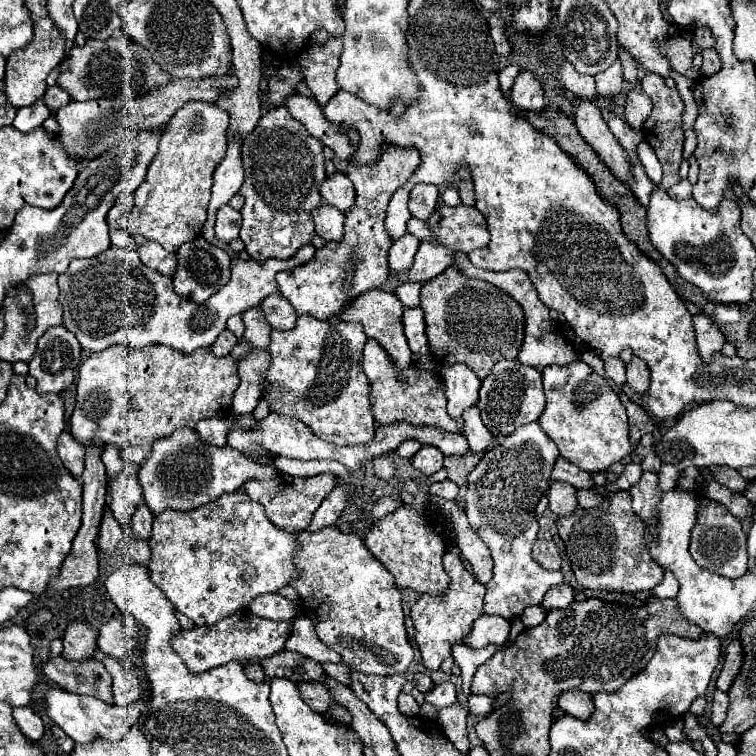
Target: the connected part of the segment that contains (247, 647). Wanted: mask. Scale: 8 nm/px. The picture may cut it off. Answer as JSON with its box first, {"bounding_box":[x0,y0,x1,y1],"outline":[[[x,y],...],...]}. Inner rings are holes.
{"bounding_box":[172,608,292,674],"outline":[[[244,608],[212,626],[194,626],[192,630],[182,628],[178,634],[172,636],[172,650],[184,660],[192,674],[200,674],[228,662],[262,660],[274,656],[276,652],[282,652],[290,632],[290,624],[292,622],[272,622],[258,618],[248,608]]]}

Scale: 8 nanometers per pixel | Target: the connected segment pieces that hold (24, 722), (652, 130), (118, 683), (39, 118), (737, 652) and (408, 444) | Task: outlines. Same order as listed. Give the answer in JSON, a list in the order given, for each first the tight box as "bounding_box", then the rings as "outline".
[{"bounding_box":[14,706,44,740],"outline":[[[28,706],[22,708],[14,708],[14,718],[20,726],[20,730],[30,738],[30,740],[40,740],[44,734],[44,724],[42,718],[38,714],[34,714],[34,710],[30,710]]]},{"bounding_box":[640,72,684,190],"outline":[[[648,72],[640,80],[640,88],[654,104],[652,114],[646,118],[646,122],[642,126],[642,134],[644,134],[644,140],[654,148],[656,156],[660,158],[660,162],[664,166],[664,178],[658,184],[658,188],[660,190],[668,190],[670,186],[680,182],[678,170],[680,170],[680,162],[682,162],[682,144],[684,144],[684,134],[682,134],[682,128],[680,128],[680,118],[682,118],[682,112],[684,112],[684,102],[680,98],[678,90],[676,88],[668,88],[664,84],[664,78],[660,78],[658,74],[650,74]]]},{"bounding_box":[102,660,142,706],"outline":[[[102,660],[104,666],[108,668],[108,672],[114,678],[114,696],[116,696],[116,704],[118,706],[128,706],[130,702],[140,700],[142,694],[142,676],[138,672],[136,666],[128,666],[122,660]]]},{"bounding_box":[12,100,50,134],"outline":[[[38,100],[36,104],[32,104],[32,106],[24,106],[24,108],[18,110],[18,114],[16,114],[12,126],[14,126],[16,130],[28,134],[28,132],[40,128],[48,116],[50,116],[50,110],[46,108],[44,100]]]},{"bounding_box":[716,640,742,692],"outline":[[[732,640],[724,650],[724,666],[722,666],[722,672],[716,680],[716,686],[720,690],[728,692],[728,688],[732,686],[732,680],[736,678],[740,666],[742,666],[742,648],[740,648],[738,640]]]},{"bounding_box":[396,440,420,458],"outline":[[[406,440],[398,446],[396,454],[402,456],[402,458],[412,458],[418,450],[420,450],[420,442],[416,442],[416,440]]]}]

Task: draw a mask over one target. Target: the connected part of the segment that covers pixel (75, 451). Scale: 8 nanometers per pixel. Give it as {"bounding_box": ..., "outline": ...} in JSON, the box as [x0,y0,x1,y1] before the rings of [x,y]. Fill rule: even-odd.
{"bounding_box":[58,432,84,476],"outline":[[[62,432],[58,438],[58,454],[64,462],[64,466],[74,474],[80,476],[84,470],[84,446],[76,442],[70,432]]]}

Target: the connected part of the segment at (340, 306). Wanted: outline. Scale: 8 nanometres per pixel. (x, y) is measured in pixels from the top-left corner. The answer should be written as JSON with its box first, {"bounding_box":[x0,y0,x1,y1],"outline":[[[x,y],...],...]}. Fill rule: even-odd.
{"bounding_box":[276,144,420,320],"outline":[[[382,144],[382,158],[374,164],[348,164],[346,176],[354,182],[356,202],[352,210],[346,212],[344,238],[340,242],[326,242],[316,250],[314,258],[294,270],[284,270],[276,274],[280,294],[290,300],[294,310],[302,316],[314,316],[318,320],[330,320],[338,316],[348,304],[360,294],[382,288],[388,278],[388,250],[392,238],[384,228],[386,208],[390,198],[398,188],[402,188],[408,178],[420,166],[420,154],[414,148],[400,148],[396,144]]]}

